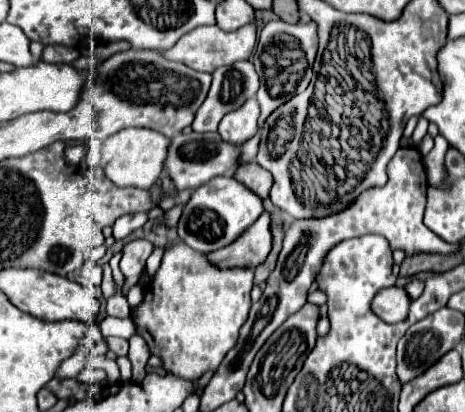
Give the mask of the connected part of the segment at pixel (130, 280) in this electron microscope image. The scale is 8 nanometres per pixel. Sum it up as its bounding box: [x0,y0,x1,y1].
[119,239,153,295]

